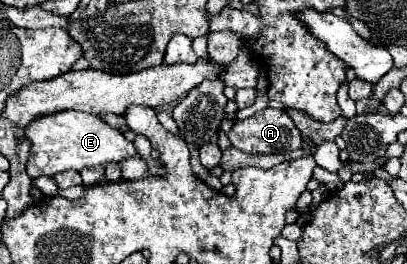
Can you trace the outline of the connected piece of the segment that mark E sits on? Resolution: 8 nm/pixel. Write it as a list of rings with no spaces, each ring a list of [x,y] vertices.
[[[56,112],[46,114],[44,118],[36,118],[26,128],[26,136],[30,142],[26,174],[30,178],[38,178],[42,174],[54,176],[56,172],[64,170],[106,166],[108,162],[122,162],[124,158],[136,154],[134,144],[128,142],[120,130],[108,126],[98,116],[86,112]]]

